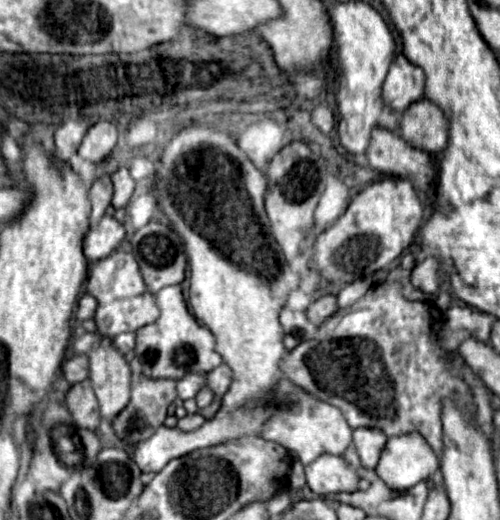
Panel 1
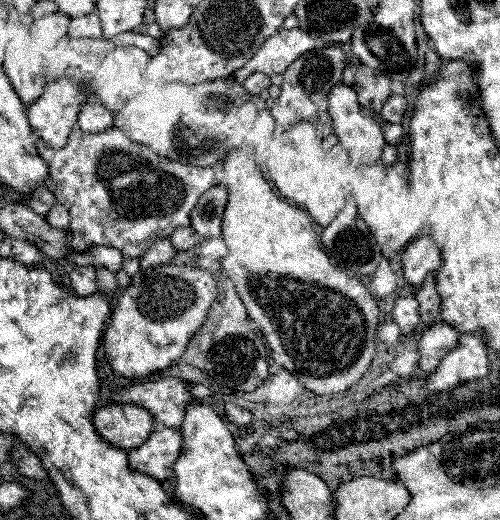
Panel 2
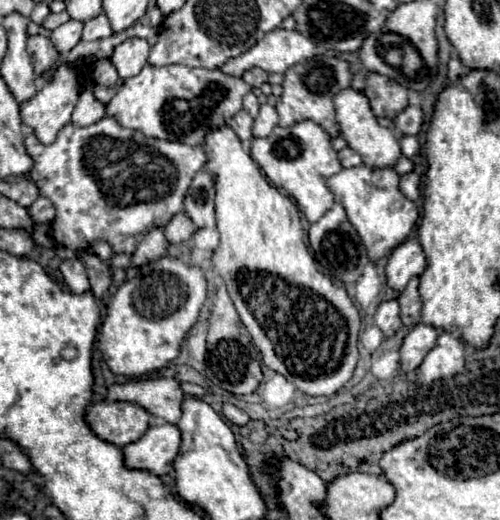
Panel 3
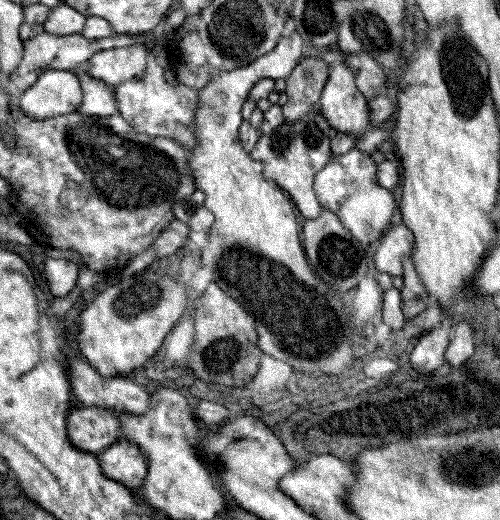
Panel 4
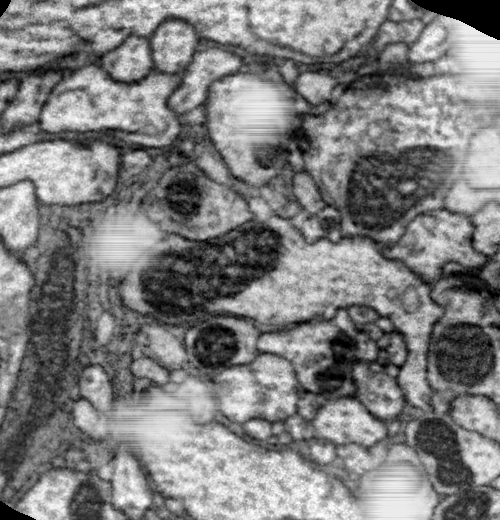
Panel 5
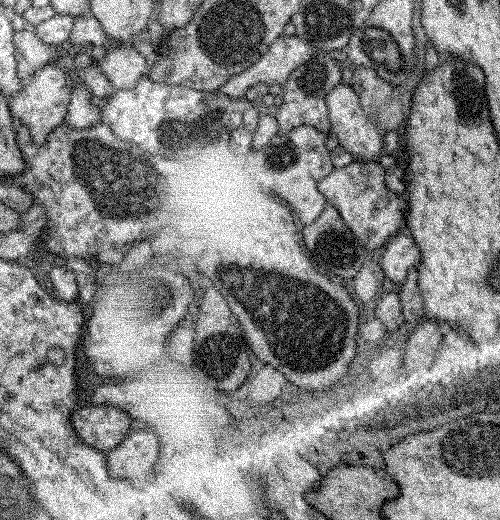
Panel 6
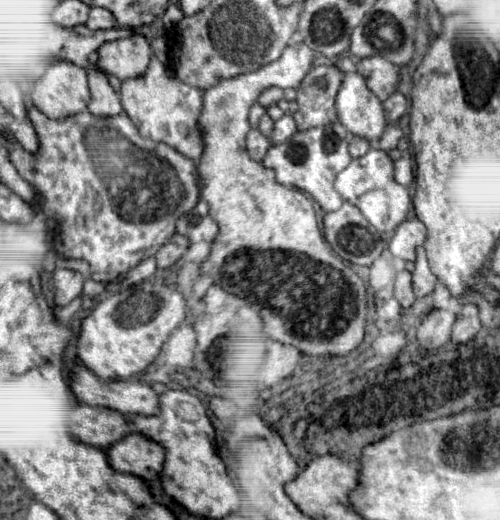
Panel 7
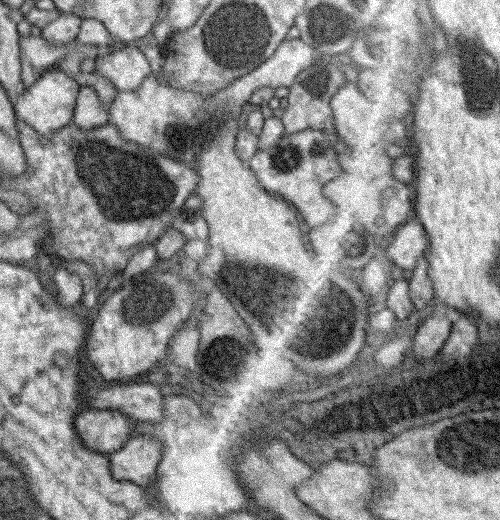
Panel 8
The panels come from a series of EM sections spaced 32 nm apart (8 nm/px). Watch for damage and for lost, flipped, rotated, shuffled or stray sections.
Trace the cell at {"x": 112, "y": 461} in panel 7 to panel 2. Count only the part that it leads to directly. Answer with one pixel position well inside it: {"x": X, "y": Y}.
{"x": 156, "y": 459}

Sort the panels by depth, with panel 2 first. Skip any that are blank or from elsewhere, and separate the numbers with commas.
2, 3, 6, 8, 1, 7, 4, 5

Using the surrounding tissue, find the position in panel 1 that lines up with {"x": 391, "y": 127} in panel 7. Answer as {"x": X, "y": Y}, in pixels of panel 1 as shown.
{"x": 87, "y": 352}

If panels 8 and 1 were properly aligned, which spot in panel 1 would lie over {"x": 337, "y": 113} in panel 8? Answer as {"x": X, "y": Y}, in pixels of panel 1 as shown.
{"x": 124, "y": 388}

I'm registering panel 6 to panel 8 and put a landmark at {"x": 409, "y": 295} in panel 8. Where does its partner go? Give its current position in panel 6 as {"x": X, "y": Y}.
{"x": 399, "y": 306}

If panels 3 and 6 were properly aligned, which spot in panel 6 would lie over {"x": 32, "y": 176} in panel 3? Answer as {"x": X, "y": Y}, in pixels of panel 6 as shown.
{"x": 28, "y": 180}

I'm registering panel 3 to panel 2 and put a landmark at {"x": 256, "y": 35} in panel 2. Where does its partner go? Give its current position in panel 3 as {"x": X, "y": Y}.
{"x": 253, "y": 28}

